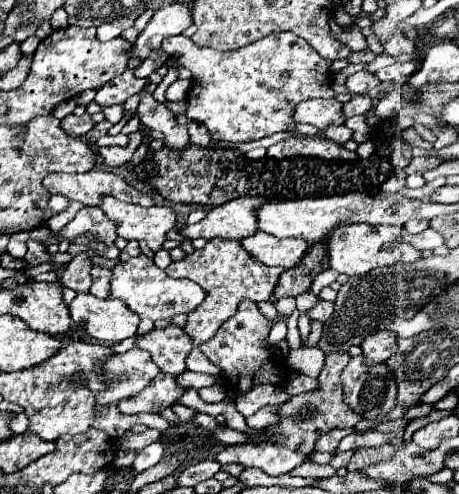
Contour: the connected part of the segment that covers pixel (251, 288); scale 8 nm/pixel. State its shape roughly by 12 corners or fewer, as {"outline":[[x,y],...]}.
{"outline":[[212,239],[164,271],[206,289],[184,331],[198,347],[242,299],[268,301],[284,269]]}

